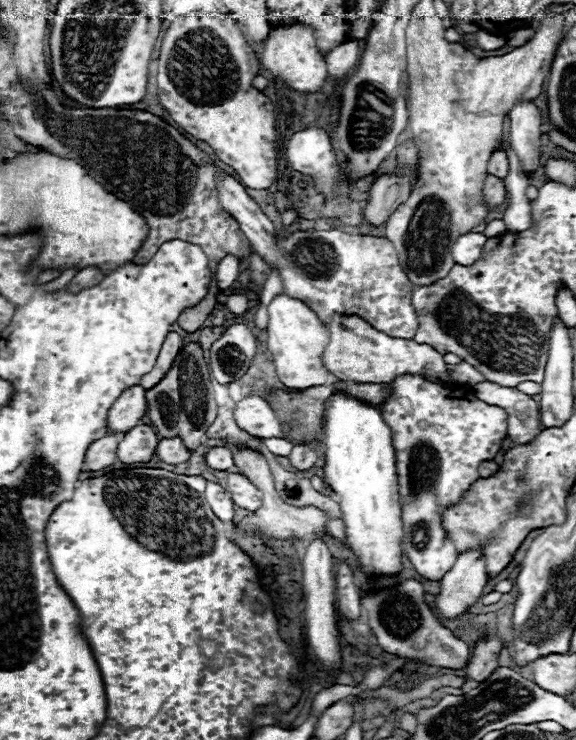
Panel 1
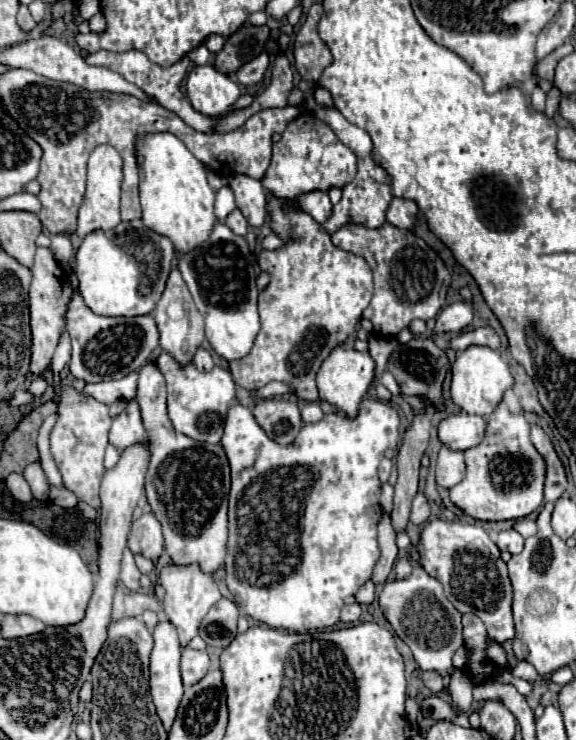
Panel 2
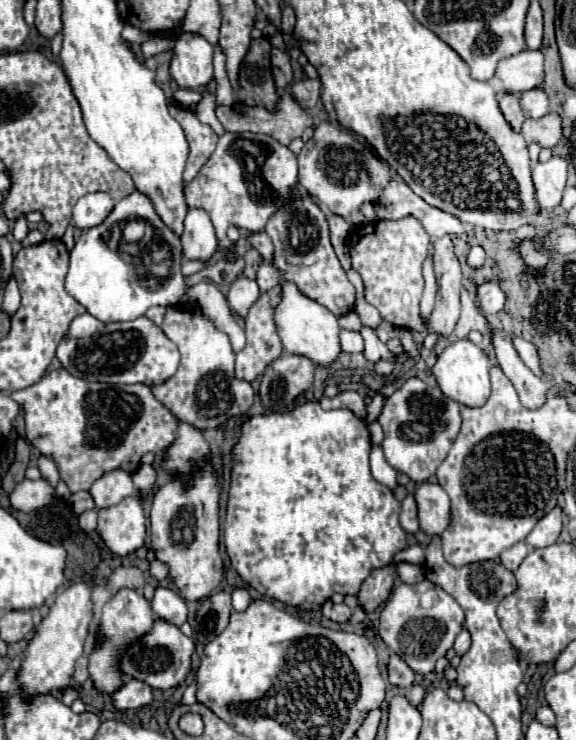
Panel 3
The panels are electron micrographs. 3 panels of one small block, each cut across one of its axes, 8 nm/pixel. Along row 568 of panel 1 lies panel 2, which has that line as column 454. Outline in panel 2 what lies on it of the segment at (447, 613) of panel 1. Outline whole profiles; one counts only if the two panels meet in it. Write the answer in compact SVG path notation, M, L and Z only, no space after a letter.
M442 446L436 462L436 482L444 488L452 488L464 478L464 472L466 472L464 452Z

